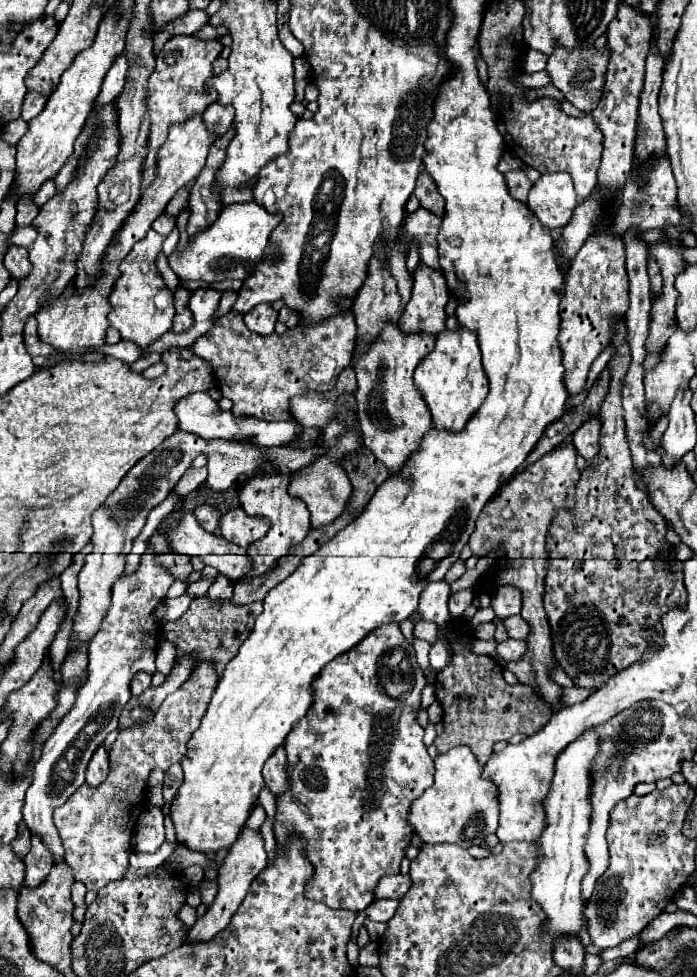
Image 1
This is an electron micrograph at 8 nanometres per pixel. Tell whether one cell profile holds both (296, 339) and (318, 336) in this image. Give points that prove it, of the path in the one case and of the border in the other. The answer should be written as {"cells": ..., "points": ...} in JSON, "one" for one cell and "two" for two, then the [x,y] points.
{"cells":"one","points":[[307,344]]}

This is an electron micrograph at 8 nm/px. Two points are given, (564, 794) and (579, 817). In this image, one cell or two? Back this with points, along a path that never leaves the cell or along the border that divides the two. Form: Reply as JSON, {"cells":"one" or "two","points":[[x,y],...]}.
{"cells":"one","points":[[577,804]]}

